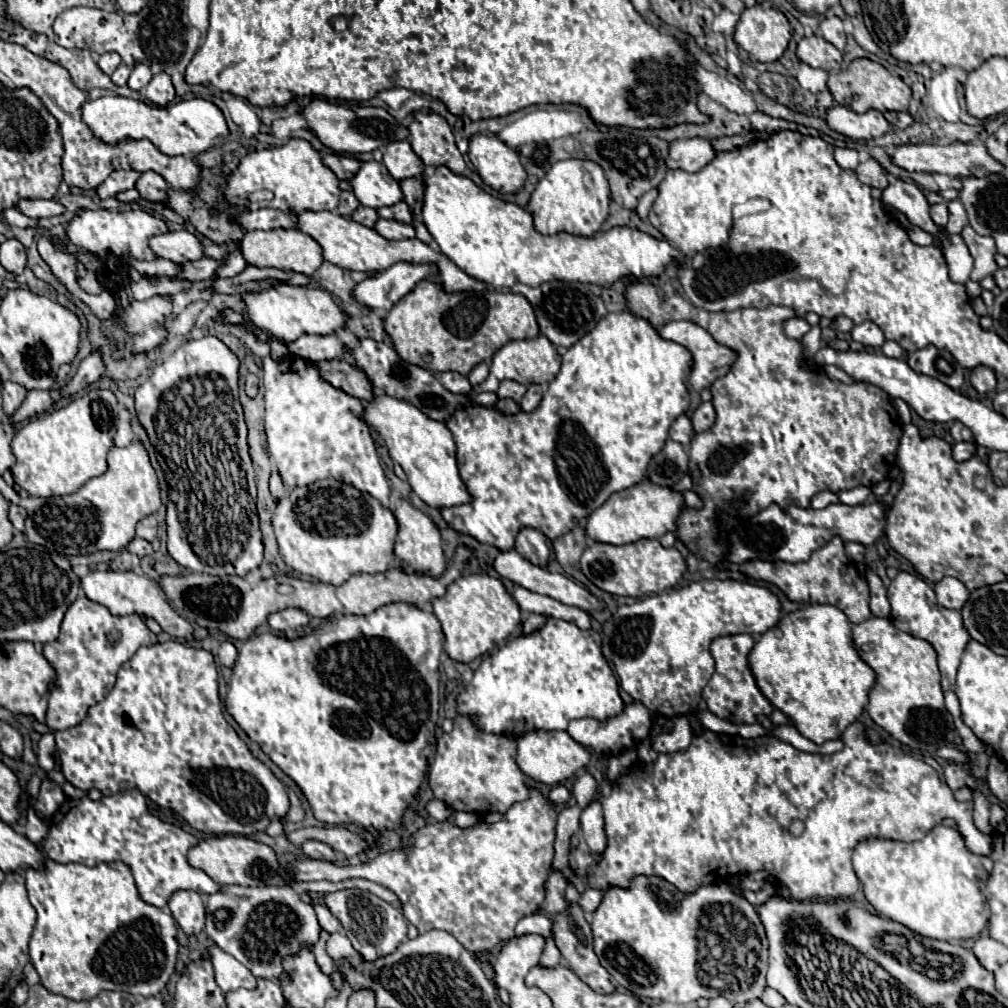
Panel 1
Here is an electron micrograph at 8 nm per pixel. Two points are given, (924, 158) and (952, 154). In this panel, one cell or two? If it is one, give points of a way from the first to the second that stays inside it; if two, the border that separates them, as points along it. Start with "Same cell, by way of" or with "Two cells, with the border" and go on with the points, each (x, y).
Same cell, by way of (938, 150)

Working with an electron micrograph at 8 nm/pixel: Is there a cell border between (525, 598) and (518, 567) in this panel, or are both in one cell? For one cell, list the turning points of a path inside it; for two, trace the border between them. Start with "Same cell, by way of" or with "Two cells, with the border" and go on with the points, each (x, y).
Two cells, with the border (516, 585), (523, 586), (538, 594), (550, 596), (550, 598), (555, 598), (564, 604), (577, 606), (590, 614)

